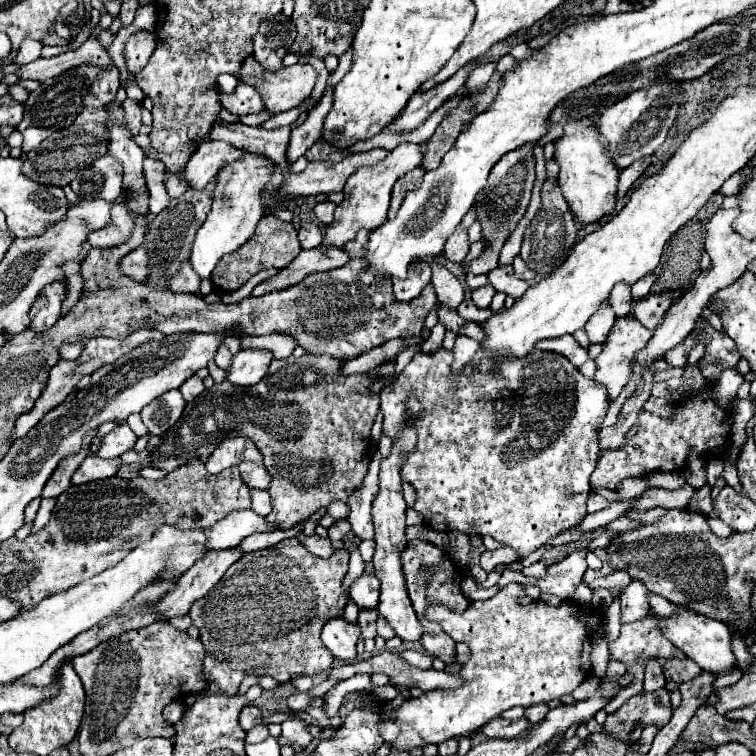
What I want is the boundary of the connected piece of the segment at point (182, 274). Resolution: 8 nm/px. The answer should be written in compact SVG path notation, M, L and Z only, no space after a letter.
M184 261L178 269L176 275L168 277L168 289L170 291L180 291L180 293L200 293L200 279L194 273L194 269L190 267L189 261Z

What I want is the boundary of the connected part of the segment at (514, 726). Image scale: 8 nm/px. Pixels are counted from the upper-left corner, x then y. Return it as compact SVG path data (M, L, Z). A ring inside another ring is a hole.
M502 717L492 719L490 723L486 723L480 733L484 733L486 737L500 737L500 739L512 739L522 735L528 729L528 719L516 719L516 721L508 721Z

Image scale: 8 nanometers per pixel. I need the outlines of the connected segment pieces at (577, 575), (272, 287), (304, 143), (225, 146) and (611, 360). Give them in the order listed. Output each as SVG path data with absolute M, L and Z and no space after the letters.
M588 549L574 551L562 561L548 567L548 573L542 579L528 577L526 583L536 583L542 593L556 595L560 599L572 599L576 585L583 581L583 575L588 568L585 557Z
M318 245L310 251L302 251L298 259L294 259L294 263L288 269L282 269L278 275L270 277L268 281L260 283L252 295L260 297L264 293L270 291L278 291L278 289L286 289L290 285L300 283L306 275L314 273L314 271L324 271L324 269L334 269L340 265L348 263L348 255L340 249L340 247L326 247L326 245Z
M326 87L322 99L308 111L308 117L302 125L292 129L292 139L288 145L288 159L294 163L300 155L304 155L310 145L320 139L322 129L324 129L324 119L328 115L328 111L332 109L332 101L334 101L334 87Z
M228 141L202 143L186 163L186 181L192 187L204 187L224 165L230 165L246 155L246 149L234 147Z
M634 317L616 319L602 353L596 357L596 373L592 381L606 387L608 397L618 397L630 379L630 359L650 341L650 331Z

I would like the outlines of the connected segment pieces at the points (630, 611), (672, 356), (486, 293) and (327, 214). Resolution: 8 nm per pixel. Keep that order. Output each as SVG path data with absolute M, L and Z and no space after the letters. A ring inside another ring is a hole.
M640 579L630 581L630 585L620 595L620 599L622 599L622 623L632 623L632 621L638 621L638 619L652 613L648 595L650 595L650 591Z
M692 331L682 343L678 343L674 349L670 349L668 353L666 353L666 361L670 363L670 365L674 365L674 367L684 367L686 363L688 363L688 353L690 353L690 349L696 345L696 337L698 333L696 331Z
M484 285L484 287L476 289L476 291L472 291L472 301L478 307L488 307L490 301L492 301L492 297L494 297L494 293L496 293L496 289L492 285Z
M322 201L322 203L318 203L318 205L314 207L314 213L316 213L316 217L318 217L318 221L320 221L322 225L330 225L330 223L334 221L334 209L336 209L334 203Z

